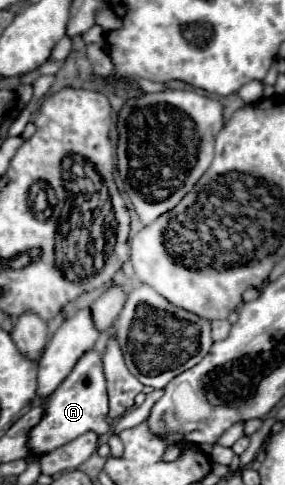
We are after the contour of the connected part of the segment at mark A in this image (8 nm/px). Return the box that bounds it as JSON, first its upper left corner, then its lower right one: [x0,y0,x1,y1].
[28,349,110,455]

